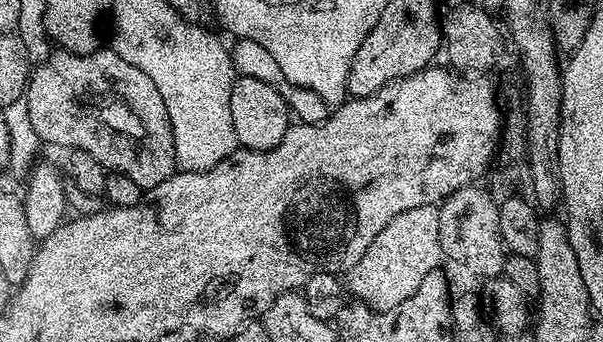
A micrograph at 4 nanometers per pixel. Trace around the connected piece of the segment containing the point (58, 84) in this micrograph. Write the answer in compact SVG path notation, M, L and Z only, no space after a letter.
M100 47L94 53L67 53L65 51L54 51L54 54L43 63L42 66L35 68L30 74L30 83L26 86L25 101L28 103L28 116L32 118L32 127L36 127L36 135L47 146L63 145L63 150L79 149L80 151L88 151L88 155L92 155L92 159L96 159L96 163L100 163L111 173L123 173L128 175L140 186L149 187L159 179L167 176L168 169L165 169L165 157L168 157L168 137L165 132L150 133L142 141L142 105L161 106L162 96L160 91L156 91L156 83L152 83L152 79L148 79L148 75L144 75L144 71L140 71L140 67L132 67L132 63L127 63L125 59L120 59L120 55L114 52L113 48Z

